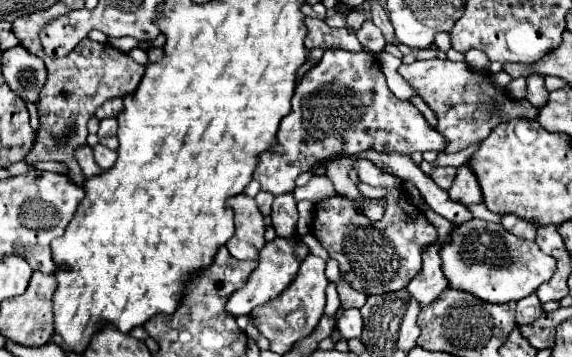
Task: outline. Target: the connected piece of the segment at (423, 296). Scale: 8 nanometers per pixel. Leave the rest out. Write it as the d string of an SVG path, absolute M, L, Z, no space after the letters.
M449 235L445 237L443 243L429 245L423 251L423 269L407 285L409 293L421 303L421 307L429 305L433 299L437 299L437 295L441 295L441 291L445 291L449 287L449 279L445 279L445 275L441 271L441 257L439 257L439 251L445 243L449 243Z

